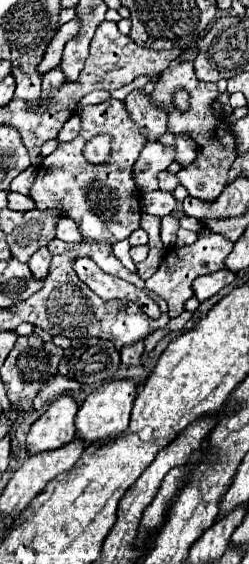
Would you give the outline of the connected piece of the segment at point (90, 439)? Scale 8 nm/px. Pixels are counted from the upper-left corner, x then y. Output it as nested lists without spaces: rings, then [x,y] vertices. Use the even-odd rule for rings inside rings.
[[[130,379],[100,385],[86,397],[86,401],[80,405],[80,409],[76,413],[76,435],[86,445],[94,445],[102,437],[118,437],[120,433],[124,433],[128,429],[134,397],[136,397],[136,385]]]

